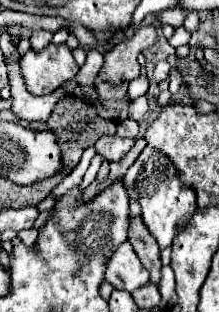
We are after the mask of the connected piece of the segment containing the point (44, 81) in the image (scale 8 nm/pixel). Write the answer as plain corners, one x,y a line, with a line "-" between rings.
50,43
42,51
28,51
20,57
22,77
26,89
32,95
48,95
64,81
74,79
78,73
78,63
72,57
72,51
66,43
54,45

